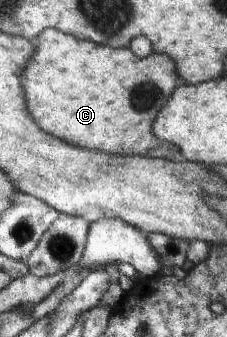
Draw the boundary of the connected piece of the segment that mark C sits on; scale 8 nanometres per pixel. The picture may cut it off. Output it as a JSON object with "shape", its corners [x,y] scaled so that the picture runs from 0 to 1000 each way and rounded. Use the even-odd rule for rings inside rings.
{"shape":[[[216,83],[216,95],[198,95],[198,119],[172,125],[145,190],[110,208],[110,285],[128,285],[128,326],[145,332],[145,356],[163,356],[163,368],[181,368],[198,392],[357,439],[551,463],[612,457],[687,472],[806,478],[815,469],[793,442],[744,421],[709,418],[670,383],[687,344],[797,249],[775,184],[753,172],[727,160],[604,172],[568,142],[471,142],[436,131],[419,131],[410,142],[410,125],[383,119],[348,119],[339,136],[339,113]]]}

